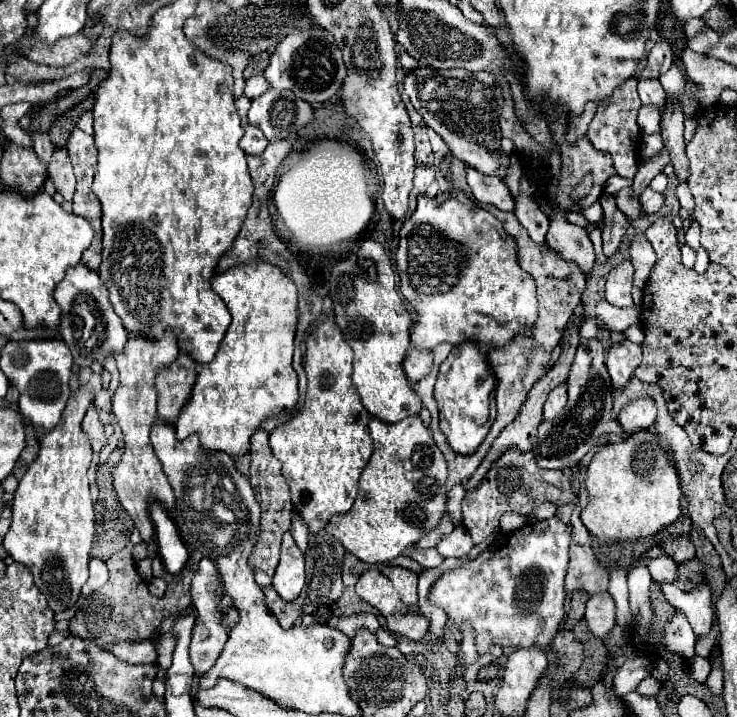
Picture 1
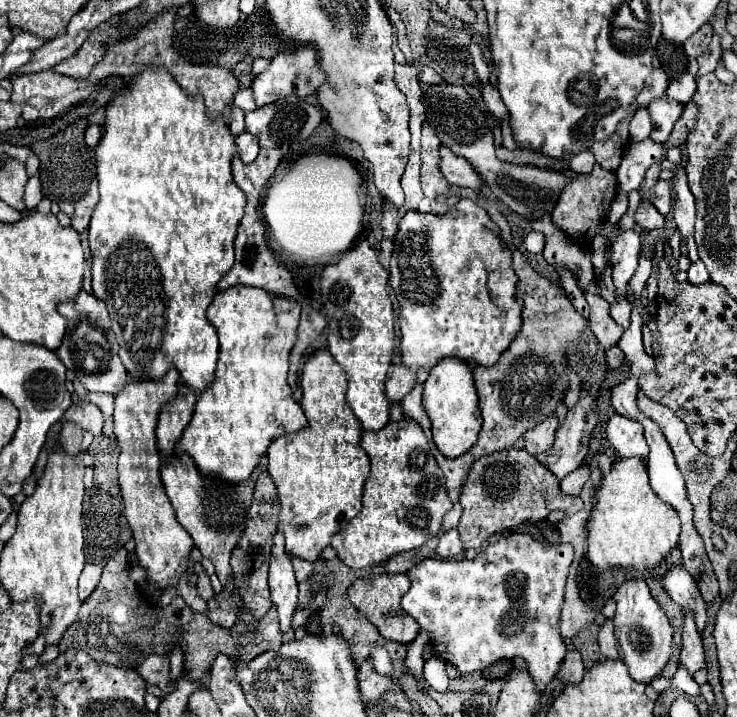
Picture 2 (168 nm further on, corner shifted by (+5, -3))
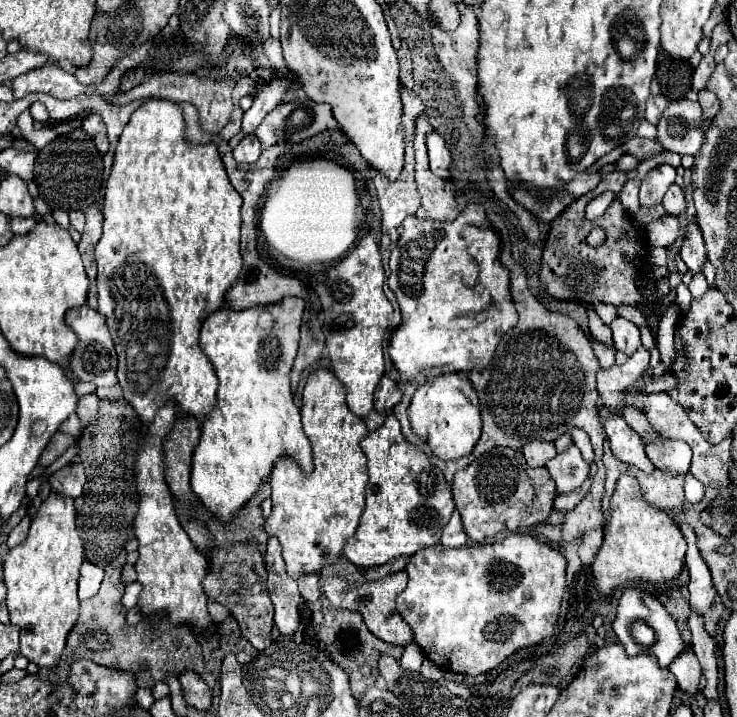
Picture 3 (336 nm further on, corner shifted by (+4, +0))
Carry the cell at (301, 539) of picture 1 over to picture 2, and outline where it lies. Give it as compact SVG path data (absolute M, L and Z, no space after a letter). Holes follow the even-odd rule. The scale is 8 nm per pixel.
M297 555L291 557L291 563L295 567L295 575L297 575L297 581L305 581L305 577L309 577L309 573L313 571L313 563L307 561L307 559L301 559Z

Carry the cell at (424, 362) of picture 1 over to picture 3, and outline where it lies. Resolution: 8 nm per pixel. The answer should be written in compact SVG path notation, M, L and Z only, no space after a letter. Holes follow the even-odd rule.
M382 376L382 380L374 390L374 410L376 412L392 410L400 402L400 398L402 398L402 392L398 390L396 382L390 380L388 376Z

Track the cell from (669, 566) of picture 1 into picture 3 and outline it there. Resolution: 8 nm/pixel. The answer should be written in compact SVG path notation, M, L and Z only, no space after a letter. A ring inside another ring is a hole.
M690 614L690 620L688 620L688 626L690 626L690 632L692 632L692 650L700 662L700 668L702 668L702 674L706 676L708 684L704 688L704 696L706 700L718 700L718 666L716 666L716 644L714 640L706 634L704 630L704 620L698 618L698 614Z

